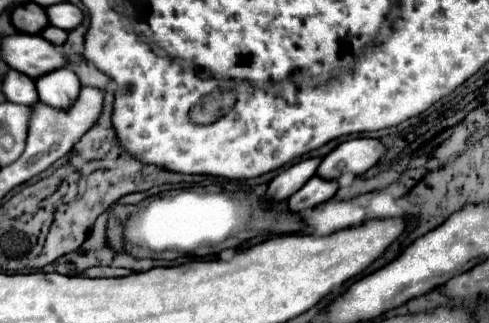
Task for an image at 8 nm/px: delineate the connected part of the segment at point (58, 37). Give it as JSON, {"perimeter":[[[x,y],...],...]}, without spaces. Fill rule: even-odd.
{"perimeter":[[[48,26],[48,30],[44,30],[42,36],[48,38],[48,42],[52,42],[52,44],[62,46],[62,44],[66,42],[66,38],[68,38],[68,32],[66,32],[66,30],[60,30],[60,28],[56,28],[56,26]]]}

